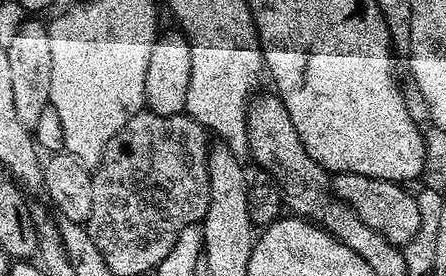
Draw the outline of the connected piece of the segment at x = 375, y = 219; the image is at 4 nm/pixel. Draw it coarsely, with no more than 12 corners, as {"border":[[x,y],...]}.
{"border":[[336,173],[334,194],[372,231],[406,245],[420,231],[405,184]]}

